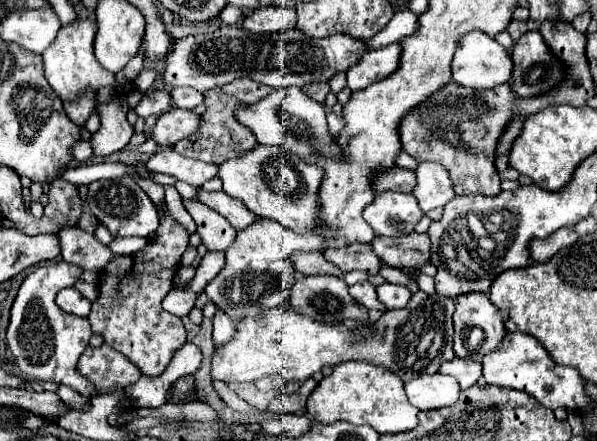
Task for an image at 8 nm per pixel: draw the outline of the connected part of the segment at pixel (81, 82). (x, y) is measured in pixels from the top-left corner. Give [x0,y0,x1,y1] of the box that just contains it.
[43,18,115,100]

